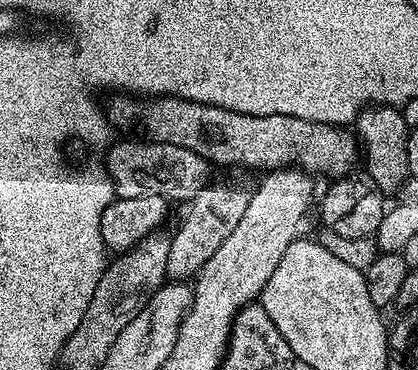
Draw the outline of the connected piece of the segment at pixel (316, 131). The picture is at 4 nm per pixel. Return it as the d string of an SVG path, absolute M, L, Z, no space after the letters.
M129 94L114 96L117 97L109 108L107 104L107 116L116 127L118 124L121 128L133 128L138 124L145 131L144 139L195 150L195 154L213 166L239 164L243 168L265 168L261 170L300 168L318 177L336 178L349 175L359 164L359 141L345 126L300 120L287 114L239 114L223 106L164 94L146 99L146 104L136 104L133 101L136 99Z

